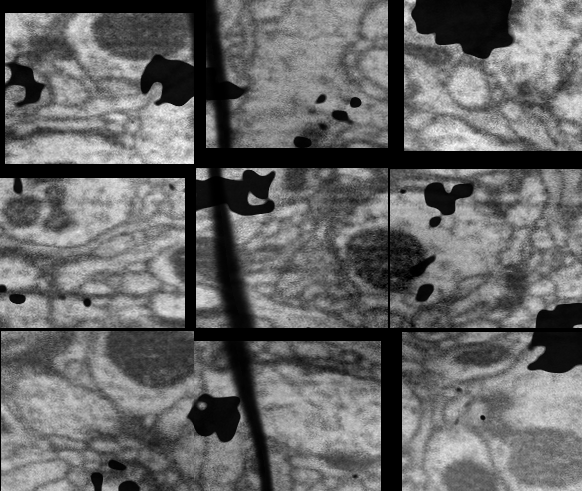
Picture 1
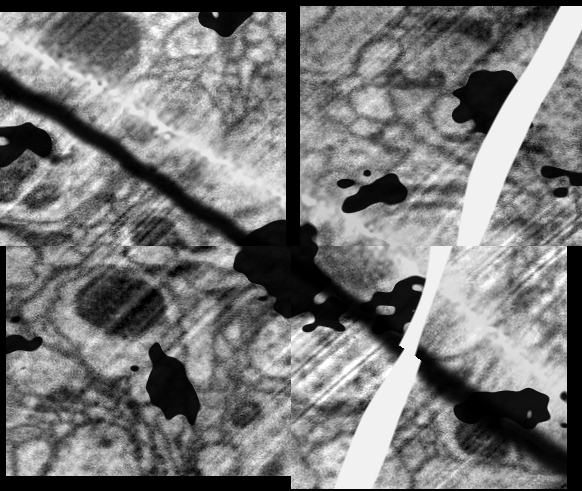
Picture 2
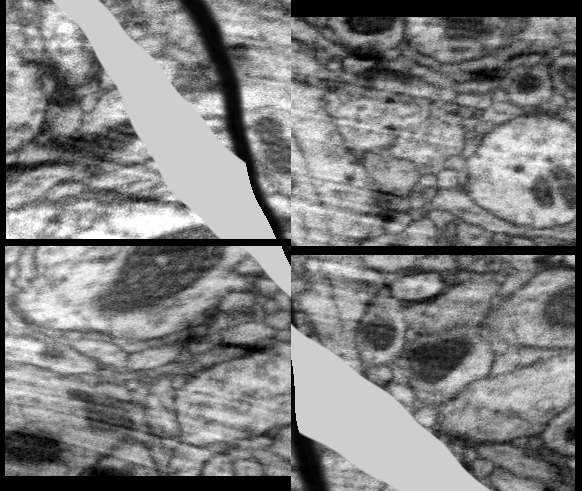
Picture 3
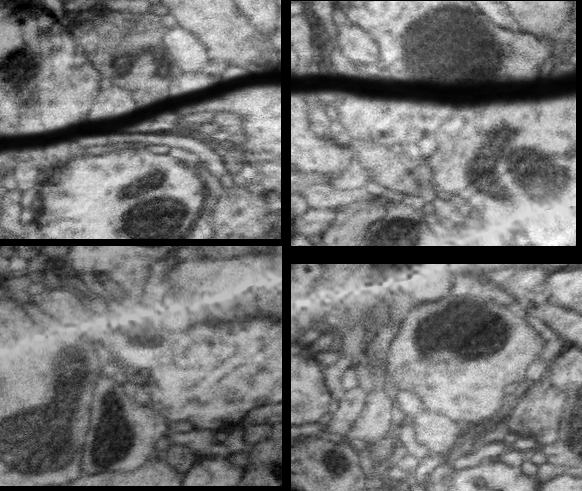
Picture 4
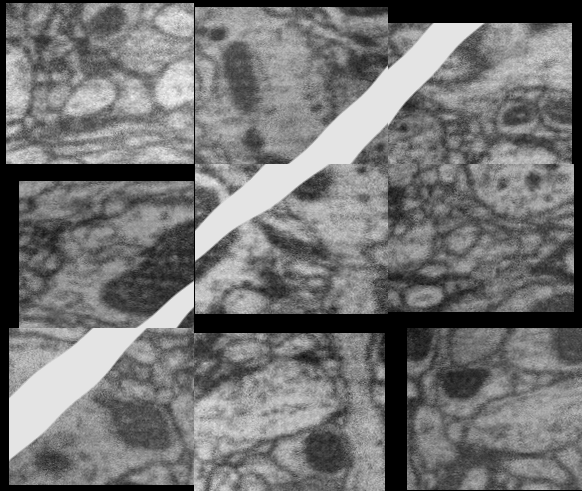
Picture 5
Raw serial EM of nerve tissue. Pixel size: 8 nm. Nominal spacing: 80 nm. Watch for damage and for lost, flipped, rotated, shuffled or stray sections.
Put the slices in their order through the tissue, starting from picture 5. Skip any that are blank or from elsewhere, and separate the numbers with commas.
5, 3, 1, 2, 4

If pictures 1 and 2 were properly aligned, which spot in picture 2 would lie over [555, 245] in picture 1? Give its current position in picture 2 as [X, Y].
[560, 258]

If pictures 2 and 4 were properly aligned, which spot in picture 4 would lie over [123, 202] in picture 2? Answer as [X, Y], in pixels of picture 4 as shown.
[423, 202]

